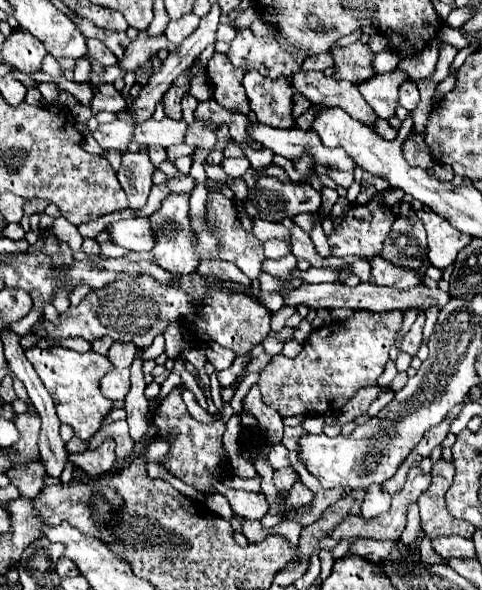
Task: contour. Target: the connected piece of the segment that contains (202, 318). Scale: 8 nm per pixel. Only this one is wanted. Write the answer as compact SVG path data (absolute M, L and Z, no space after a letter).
M119 274L115 282L91 290L79 306L69 306L63 314L59 314L59 320L53 324L45 318L41 318L41 328L35 330L33 334L37 338L69 338L69 336L81 336L89 342L99 340L101 336L111 336L113 340L121 342L133 342L135 346L149 346L151 338L157 334L163 334L169 324L173 322L185 322L185 328L191 328L193 334L197 334L203 342L217 342L225 348L231 348L235 354L247 354L251 352L253 346L261 344L265 336L269 334L269 318L271 312L259 304L257 298L243 294L243 292L233 292L227 288L219 288L221 280L207 276L205 284L207 292L201 300L201 304L177 288L177 284L161 284L153 276L141 274Z

